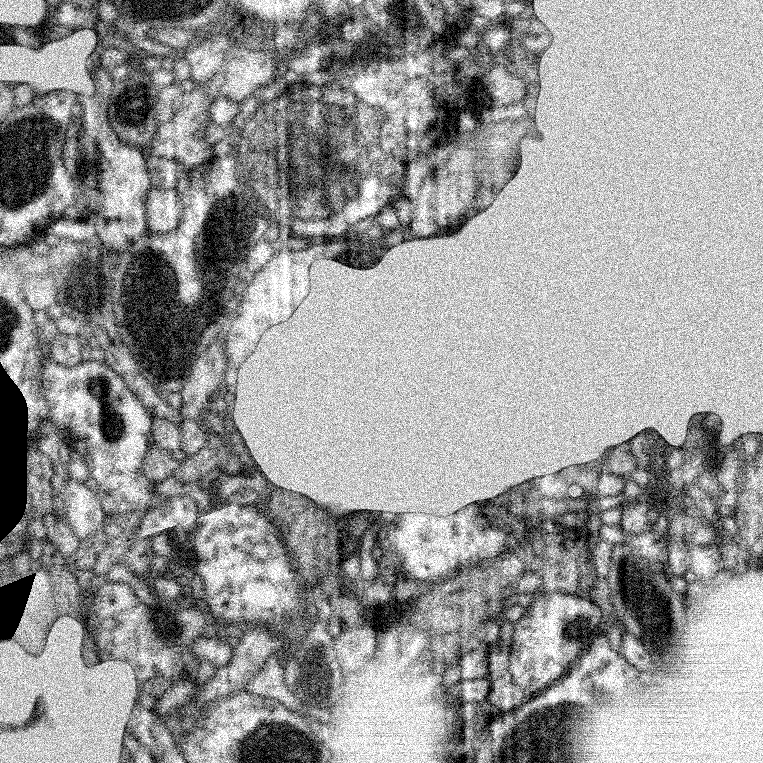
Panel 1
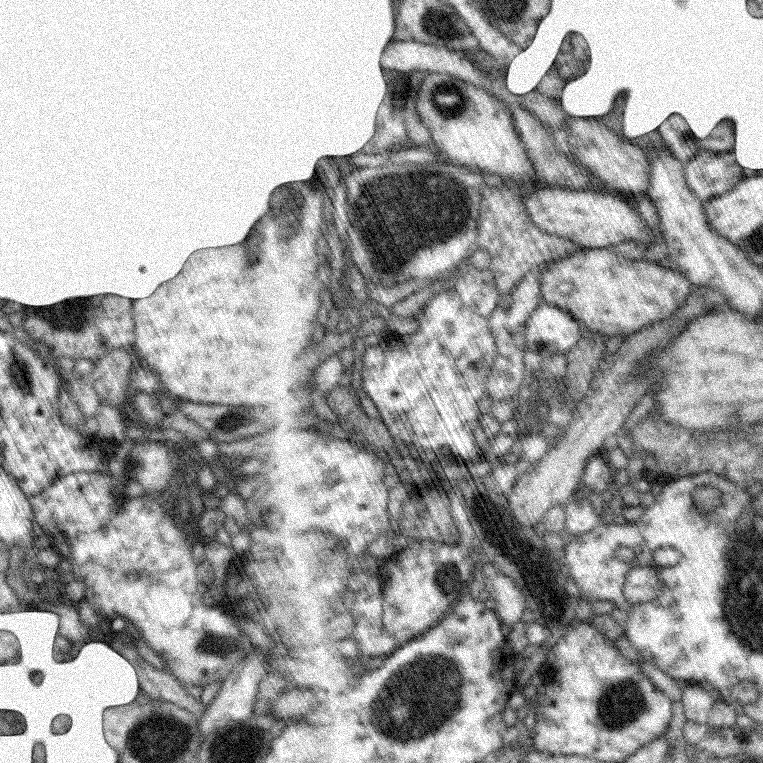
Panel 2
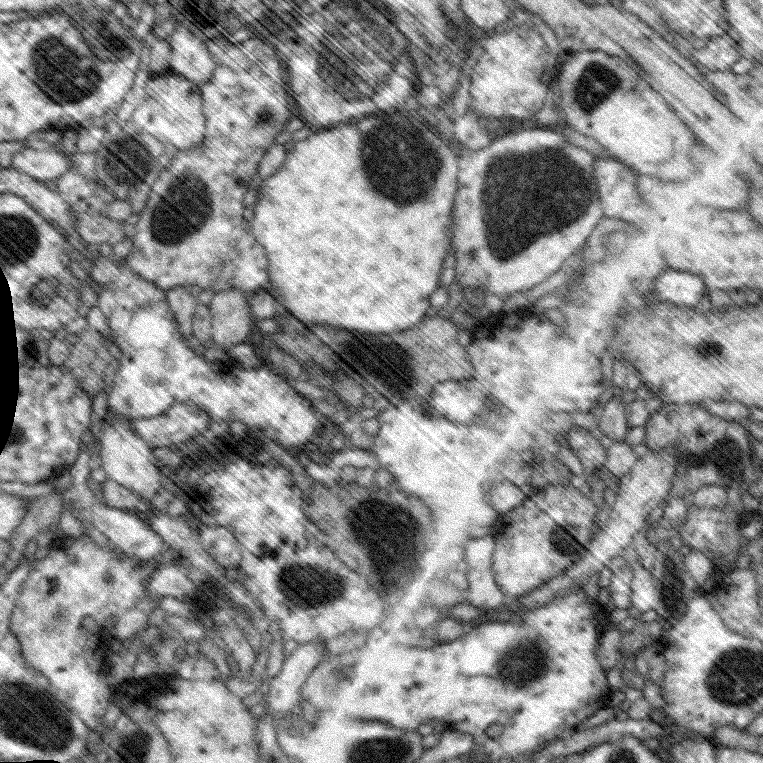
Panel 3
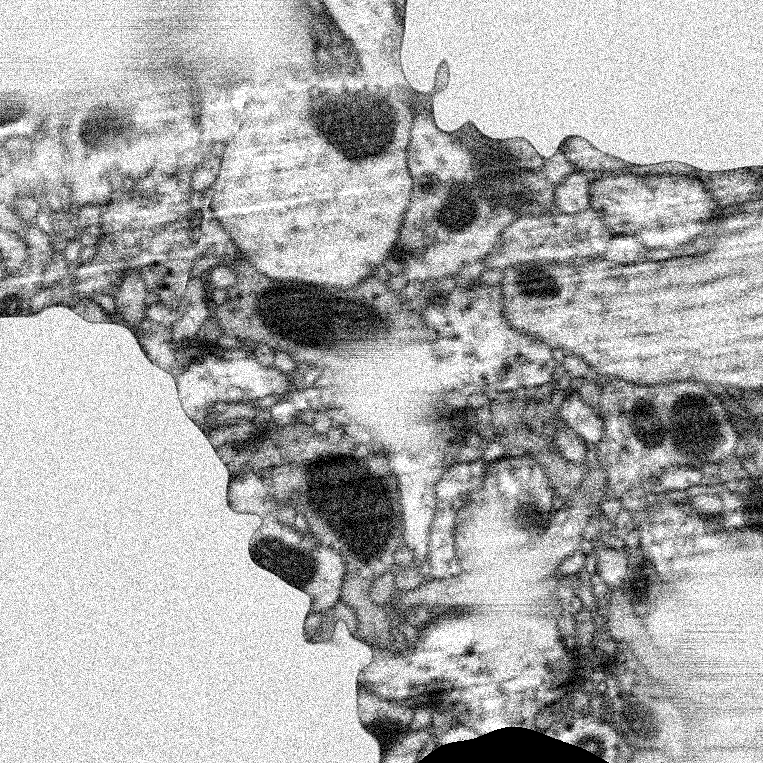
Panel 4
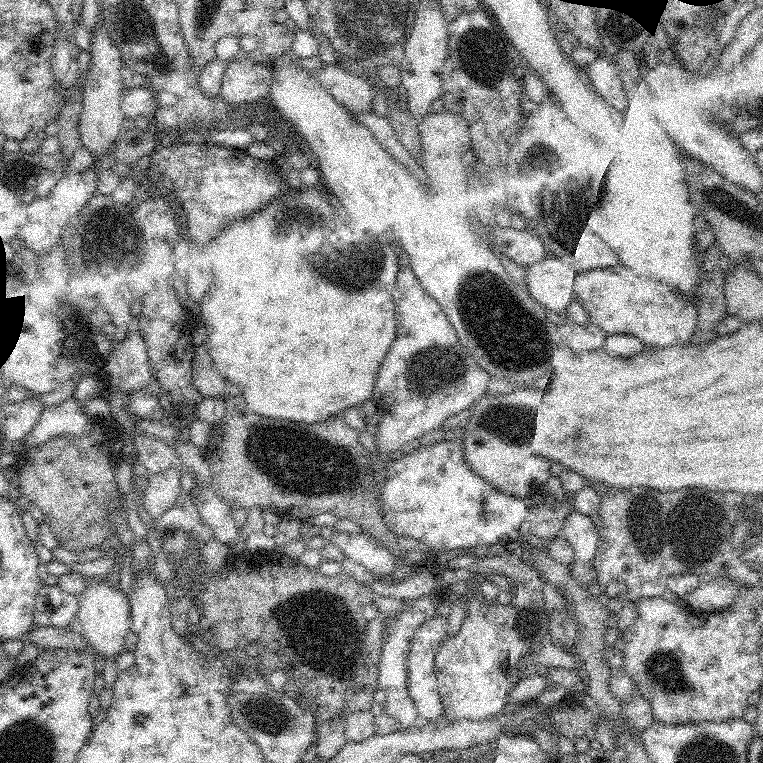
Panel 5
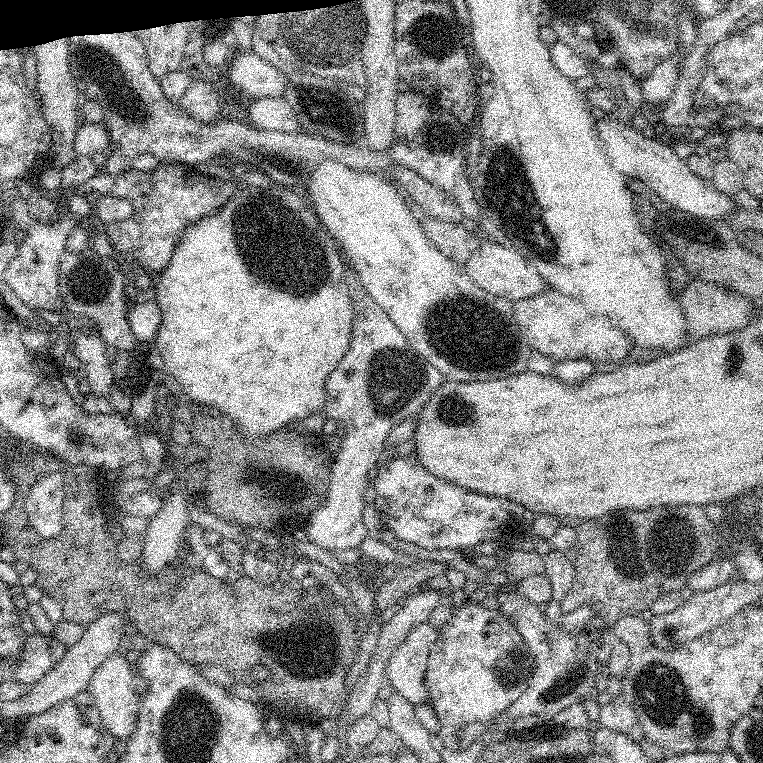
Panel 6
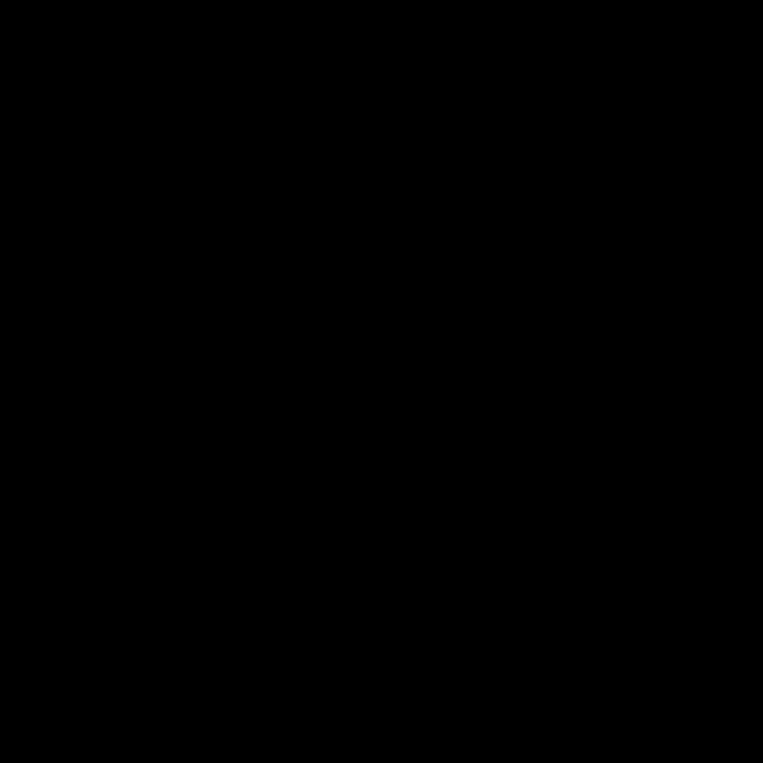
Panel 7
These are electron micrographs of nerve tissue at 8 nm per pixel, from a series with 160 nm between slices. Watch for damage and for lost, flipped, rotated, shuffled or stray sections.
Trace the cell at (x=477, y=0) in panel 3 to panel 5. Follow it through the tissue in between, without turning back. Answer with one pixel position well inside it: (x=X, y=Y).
(x=357, y=94)

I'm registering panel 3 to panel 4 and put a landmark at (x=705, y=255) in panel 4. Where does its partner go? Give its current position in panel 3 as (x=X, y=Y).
(x=751, y=291)

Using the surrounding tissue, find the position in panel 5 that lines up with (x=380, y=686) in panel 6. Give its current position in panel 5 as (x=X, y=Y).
(x=373, y=680)

